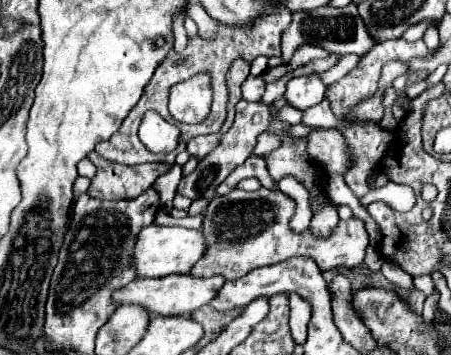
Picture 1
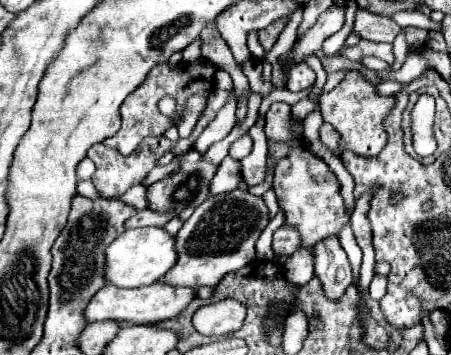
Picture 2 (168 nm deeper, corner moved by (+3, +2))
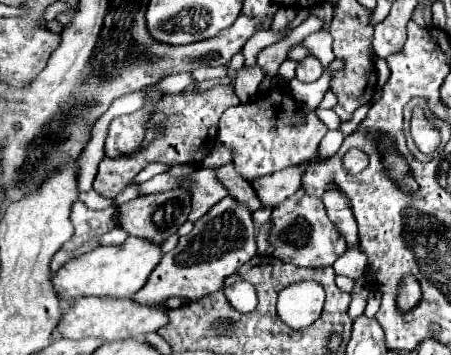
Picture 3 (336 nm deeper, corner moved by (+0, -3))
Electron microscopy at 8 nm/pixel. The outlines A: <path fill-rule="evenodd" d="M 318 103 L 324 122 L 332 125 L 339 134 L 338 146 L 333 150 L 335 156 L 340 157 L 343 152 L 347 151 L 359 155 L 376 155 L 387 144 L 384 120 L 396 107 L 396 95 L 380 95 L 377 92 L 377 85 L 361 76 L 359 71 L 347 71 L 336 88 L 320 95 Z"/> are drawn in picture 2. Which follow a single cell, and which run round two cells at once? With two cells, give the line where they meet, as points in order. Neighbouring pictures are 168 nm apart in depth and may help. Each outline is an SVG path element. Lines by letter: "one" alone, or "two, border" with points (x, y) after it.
A: one

